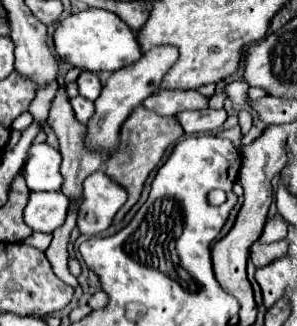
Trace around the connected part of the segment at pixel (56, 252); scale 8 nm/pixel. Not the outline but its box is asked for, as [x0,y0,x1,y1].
[46,210,78,288]

